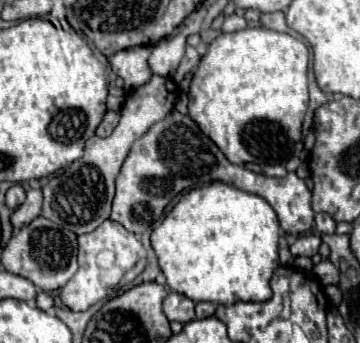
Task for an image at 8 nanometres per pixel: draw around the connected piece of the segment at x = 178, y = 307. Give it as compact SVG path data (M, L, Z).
M168 292L164 298L164 314L168 320L186 324L186 322L194 320L194 302L190 298L186 298L184 294Z

